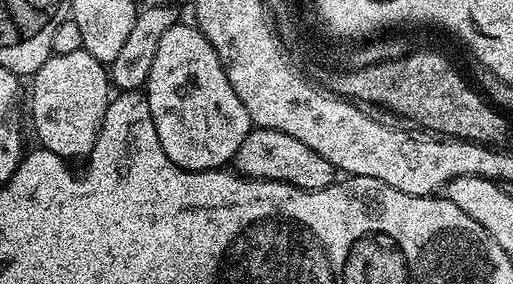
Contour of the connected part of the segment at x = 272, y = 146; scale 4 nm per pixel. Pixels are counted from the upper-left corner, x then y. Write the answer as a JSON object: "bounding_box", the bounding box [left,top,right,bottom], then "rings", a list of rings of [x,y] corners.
{"bounding_box":[234,127,337,190],"rings":[[[253,127],[246,134],[246,142],[238,146],[238,154],[234,168],[241,176],[249,176],[251,180],[281,180],[294,190],[322,190],[329,188],[337,179],[336,167],[322,154],[310,150],[310,146],[298,142],[298,138],[290,138],[290,134],[282,134],[282,130],[266,130]]]}

